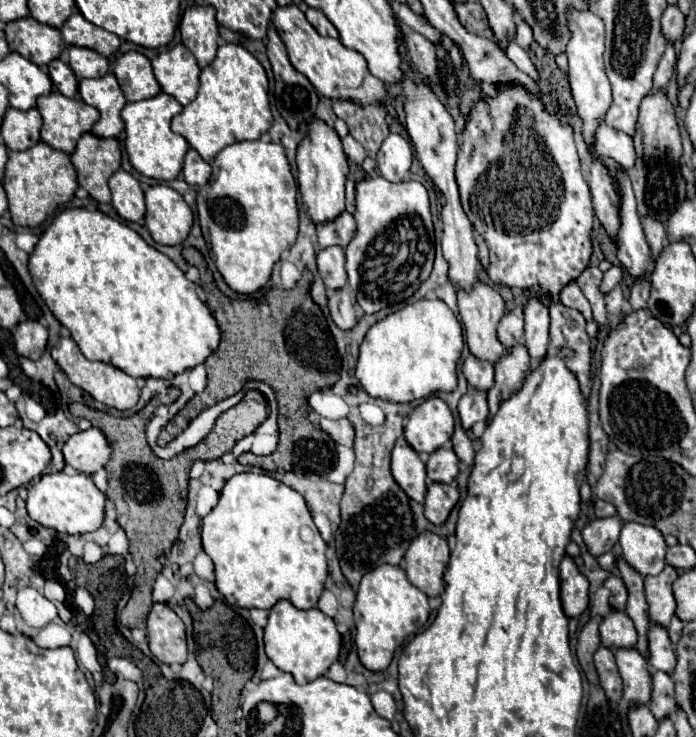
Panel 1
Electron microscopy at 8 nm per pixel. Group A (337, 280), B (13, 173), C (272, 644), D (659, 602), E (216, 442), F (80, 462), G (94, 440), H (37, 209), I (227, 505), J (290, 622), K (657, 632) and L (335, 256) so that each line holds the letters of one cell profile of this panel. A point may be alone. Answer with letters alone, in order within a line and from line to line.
A L
B H
C J
D
E
F G
I
K

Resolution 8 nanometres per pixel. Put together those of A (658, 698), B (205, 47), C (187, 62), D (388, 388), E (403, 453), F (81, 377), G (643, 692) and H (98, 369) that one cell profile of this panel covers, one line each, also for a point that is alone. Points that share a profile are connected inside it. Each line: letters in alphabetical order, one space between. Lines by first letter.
A
B
C
D
E
F H
G

